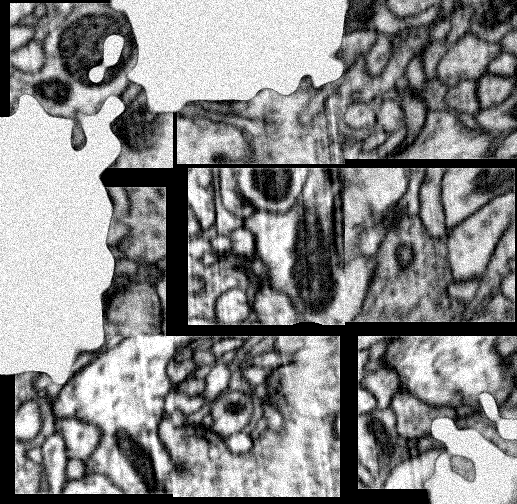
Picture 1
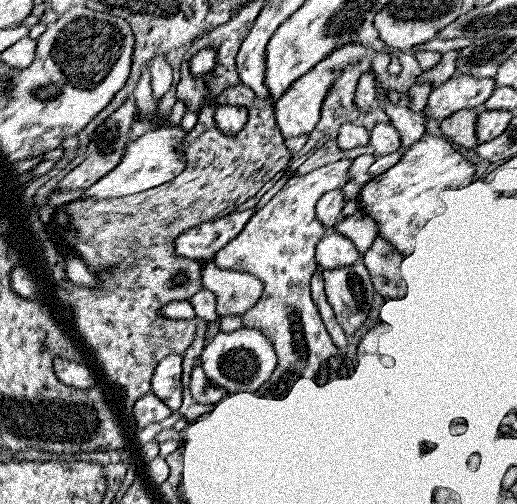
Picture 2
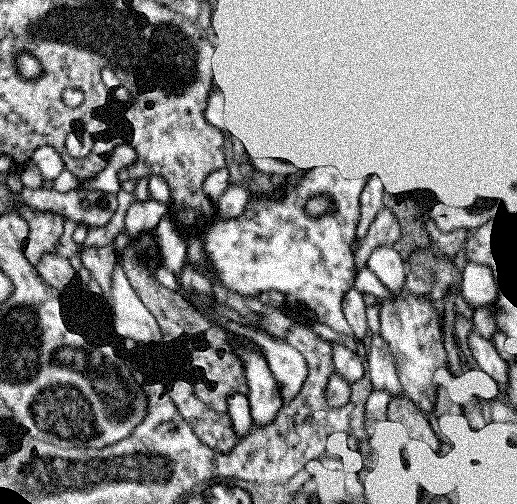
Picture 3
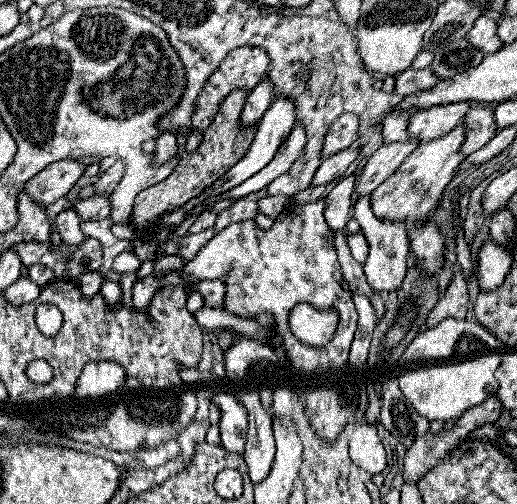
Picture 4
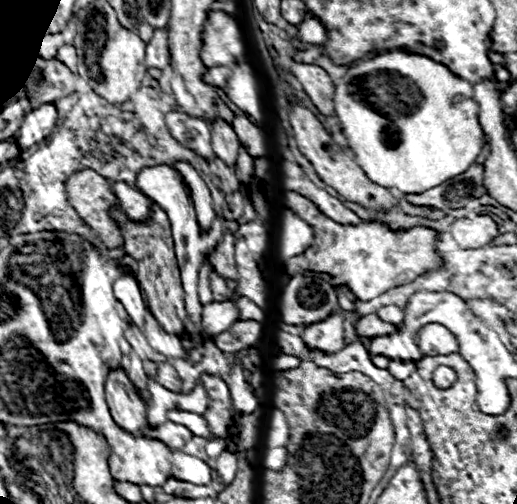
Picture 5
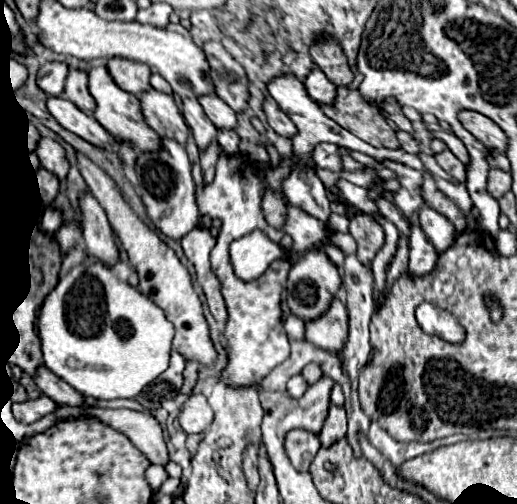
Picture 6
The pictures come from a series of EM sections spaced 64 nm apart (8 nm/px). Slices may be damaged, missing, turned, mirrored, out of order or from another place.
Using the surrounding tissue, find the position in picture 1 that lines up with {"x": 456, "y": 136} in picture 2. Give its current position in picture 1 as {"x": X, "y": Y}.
{"x": 462, "y": 108}

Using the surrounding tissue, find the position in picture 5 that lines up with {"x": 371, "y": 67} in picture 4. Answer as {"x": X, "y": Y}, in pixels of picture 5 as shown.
{"x": 133, "y": 81}

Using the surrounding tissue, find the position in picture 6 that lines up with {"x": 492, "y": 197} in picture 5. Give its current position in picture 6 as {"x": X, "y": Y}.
{"x": 157, "y": 421}

